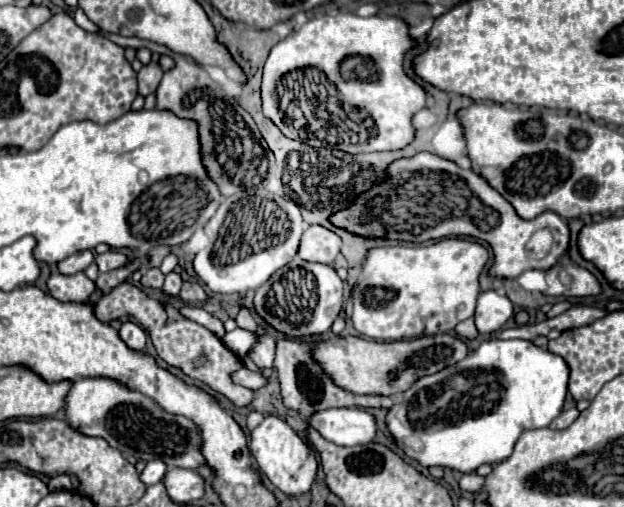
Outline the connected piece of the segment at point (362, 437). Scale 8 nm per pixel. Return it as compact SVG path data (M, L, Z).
M332 408L312 416L312 426L338 446L368 444L376 438L376 418L364 408Z

